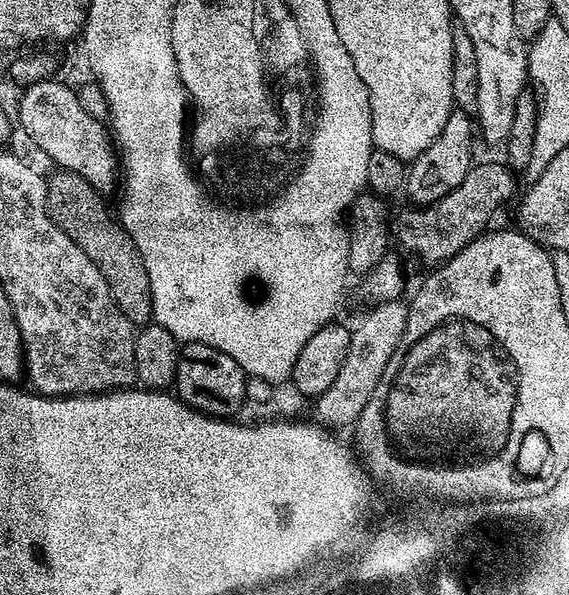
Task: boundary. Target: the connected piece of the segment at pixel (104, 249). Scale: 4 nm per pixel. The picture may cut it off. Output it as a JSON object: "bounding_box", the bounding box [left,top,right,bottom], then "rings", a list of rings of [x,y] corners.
{"bounding_box":[46,170,154,326],"rings":[[[54,170],[54,173],[49,173],[46,182],[46,213],[50,215],[52,222],[56,222],[56,226],[60,226],[60,230],[64,230],[64,234],[68,234],[68,238],[76,242],[76,246],[80,246],[80,250],[84,250],[84,254],[88,254],[88,258],[92,258],[92,262],[96,262],[96,270],[104,274],[104,282],[108,282],[108,290],[116,306],[120,306],[122,313],[135,326],[145,326],[151,323],[154,307],[144,258],[140,258],[140,250],[136,250],[136,242],[132,242],[132,238],[116,219],[115,213],[111,209],[109,212],[102,200],[105,200],[103,193],[96,191],[84,178],[80,178],[80,174],[65,170]]]}

